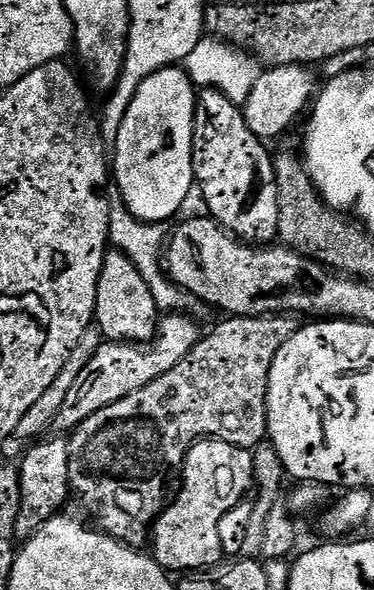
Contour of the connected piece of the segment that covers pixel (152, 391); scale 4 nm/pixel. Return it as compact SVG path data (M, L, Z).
M270 315L262 319L241 319L239 317L228 317L223 320L212 332L205 334L200 342L194 345L194 349L170 373L162 373L158 381L150 381L137 392L130 393L128 397L107 405L104 409L99 409L90 417L86 417L76 429L71 432L68 442L69 469L68 485L73 496L80 498L84 502L84 507L97 519L99 530L103 534L113 537L125 537L124 535L144 535L149 534L150 528L144 524L144 467L172 467L179 472L184 465L184 459L188 456L188 449L194 443L199 443L206 439L221 439L224 443L229 443L235 447L245 449L255 449L265 442L267 430L267 416L264 413L264 398L268 395L268 374L270 365L274 361L276 351L286 345L286 341L298 330L298 323L295 318L286 315Z

